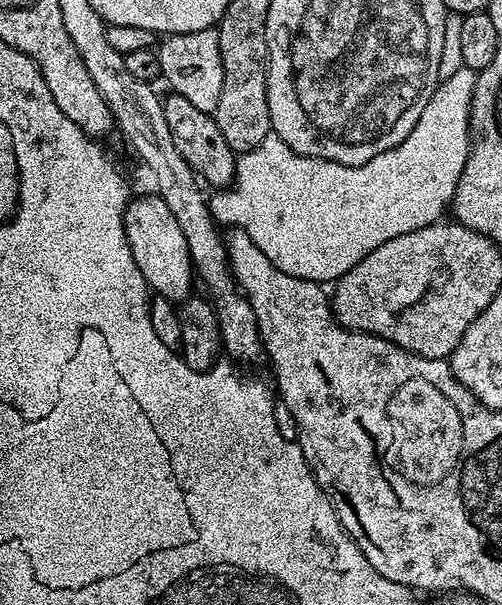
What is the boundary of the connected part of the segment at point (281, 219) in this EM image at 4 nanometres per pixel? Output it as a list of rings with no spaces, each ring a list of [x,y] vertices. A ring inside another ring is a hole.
[[[465,67],[458,69],[454,74],[450,74],[447,82],[439,85],[437,92],[430,98],[430,102],[426,102],[426,110],[422,110],[422,118],[418,118],[414,130],[410,130],[410,134],[406,134],[406,138],[401,144],[378,154],[374,158],[370,158],[370,162],[366,162],[362,166],[350,166],[348,192],[324,192],[324,184],[316,184],[316,176],[324,176],[324,168],[336,168],[339,165],[338,162],[319,160],[317,157],[304,157],[302,154],[295,153],[282,138],[275,134],[269,134],[266,138],[262,138],[262,142],[258,142],[258,146],[254,146],[254,150],[243,153],[237,159],[235,180],[232,181],[229,187],[217,191],[215,193],[216,197],[211,197],[210,213],[213,221],[220,226],[228,224],[227,226],[232,228],[241,228],[246,234],[250,234],[254,246],[258,246],[258,250],[262,250],[262,254],[266,254],[266,258],[270,258],[270,262],[274,262],[274,266],[286,274],[317,282],[325,282],[324,280],[335,282],[339,280],[370,250],[382,246],[382,242],[390,242],[390,238],[398,238],[398,234],[410,234],[414,230],[425,228],[427,224],[435,224],[443,217],[440,215],[446,212],[446,209],[451,205],[456,183],[466,166],[466,158],[470,147],[468,111],[472,108],[472,95],[474,94],[476,78],[477,73],[473,72],[471,68]]]

